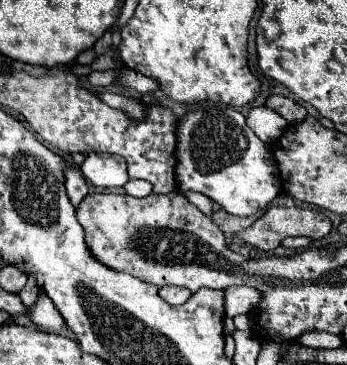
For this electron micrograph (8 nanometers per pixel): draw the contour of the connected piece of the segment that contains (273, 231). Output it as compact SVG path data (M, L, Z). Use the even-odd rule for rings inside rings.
M269 208L241 238L259 248L275 250L289 236L307 236L319 240L331 230L331 220L317 208Z

